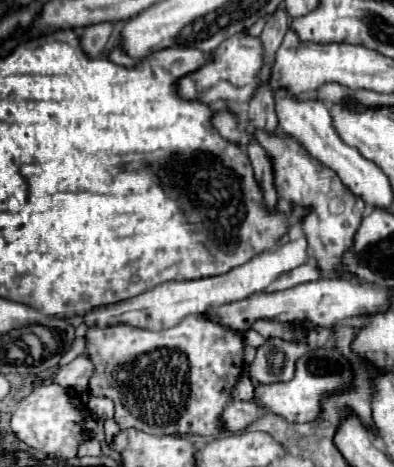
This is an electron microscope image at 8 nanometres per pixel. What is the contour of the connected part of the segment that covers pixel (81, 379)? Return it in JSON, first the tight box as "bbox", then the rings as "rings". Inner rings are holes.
{"bbox":[52,355,94,391],"rings":[[[80,355],[72,363],[58,367],[52,373],[52,383],[58,383],[68,391],[88,391],[90,373],[94,373],[94,365],[90,365],[86,355]]]}

